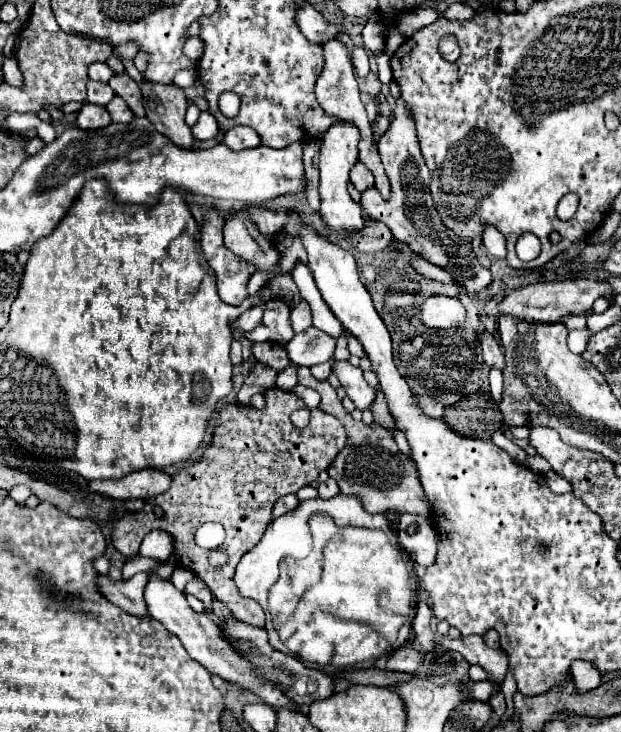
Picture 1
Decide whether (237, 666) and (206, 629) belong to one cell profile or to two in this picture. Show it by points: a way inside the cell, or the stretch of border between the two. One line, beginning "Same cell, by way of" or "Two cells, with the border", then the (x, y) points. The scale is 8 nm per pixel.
Same cell, by way of (224, 644)

